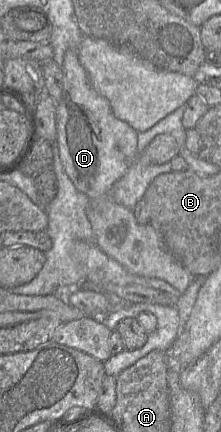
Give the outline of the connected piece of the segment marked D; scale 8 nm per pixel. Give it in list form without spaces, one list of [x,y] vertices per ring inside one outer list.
[[[77,48],[66,51],[62,69],[64,90],[61,99],[56,102],[56,141],[67,175],[90,200],[87,217],[94,242],[128,271],[162,279],[184,293],[194,277],[171,253],[161,234],[150,223],[139,224],[133,210],[115,203],[108,195],[113,184],[124,176],[138,157],[138,132],[118,119],[109,101],[93,88],[79,61]]]

